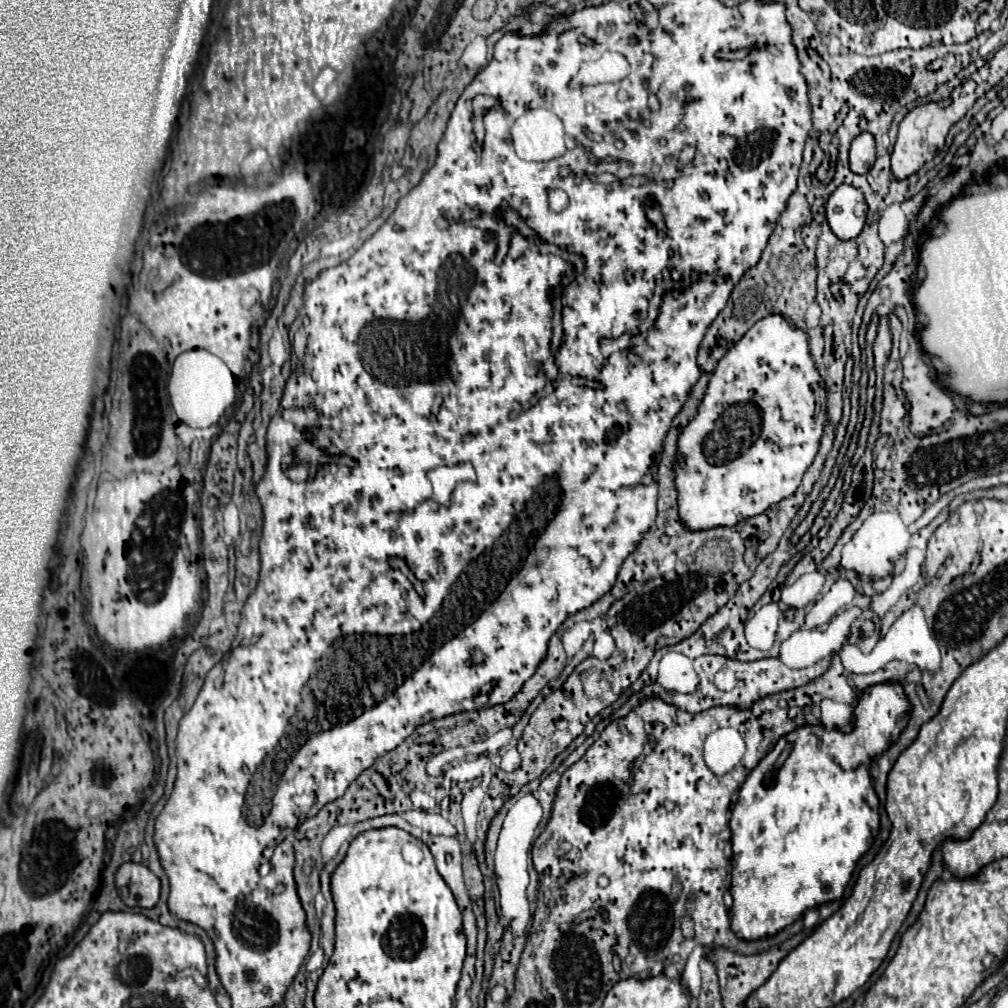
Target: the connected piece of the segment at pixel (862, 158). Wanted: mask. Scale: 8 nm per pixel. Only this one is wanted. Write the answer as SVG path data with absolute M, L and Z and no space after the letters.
M870 133L858 135L850 145L850 171L864 175L874 165L874 159L876 159L874 137Z

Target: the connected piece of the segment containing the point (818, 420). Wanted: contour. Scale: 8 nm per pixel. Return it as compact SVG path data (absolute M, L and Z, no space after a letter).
M768 315L720 359L708 391L700 401L696 419L680 431L678 443L678 513L688 531L714 527L734 527L738 521L764 513L768 507L794 495L804 471L818 453L824 427L824 393L822 379L808 351L804 331L792 331L782 315Z

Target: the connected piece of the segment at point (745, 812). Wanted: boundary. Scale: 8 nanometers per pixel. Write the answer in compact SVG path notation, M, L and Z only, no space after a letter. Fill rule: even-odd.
M878 683L866 687L854 707L852 731L828 731L824 725L802 725L784 735L772 751L752 769L740 787L738 801L732 807L732 931L740 939L760 939L778 933L794 923L804 911L840 899L852 879L858 859L868 851L880 829L878 797L872 787L870 763L878 759L900 737L912 715L910 699L900 683ZM792 741L794 749L778 765L784 745Z

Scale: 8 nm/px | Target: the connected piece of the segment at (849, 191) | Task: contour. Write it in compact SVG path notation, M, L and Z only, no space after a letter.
M840 185L828 197L828 203L824 205L826 207L826 221L838 239L844 239L844 241L854 239L862 231L866 215L858 217L854 213L854 207L858 203L864 203L864 195L860 189L856 189L852 185Z

